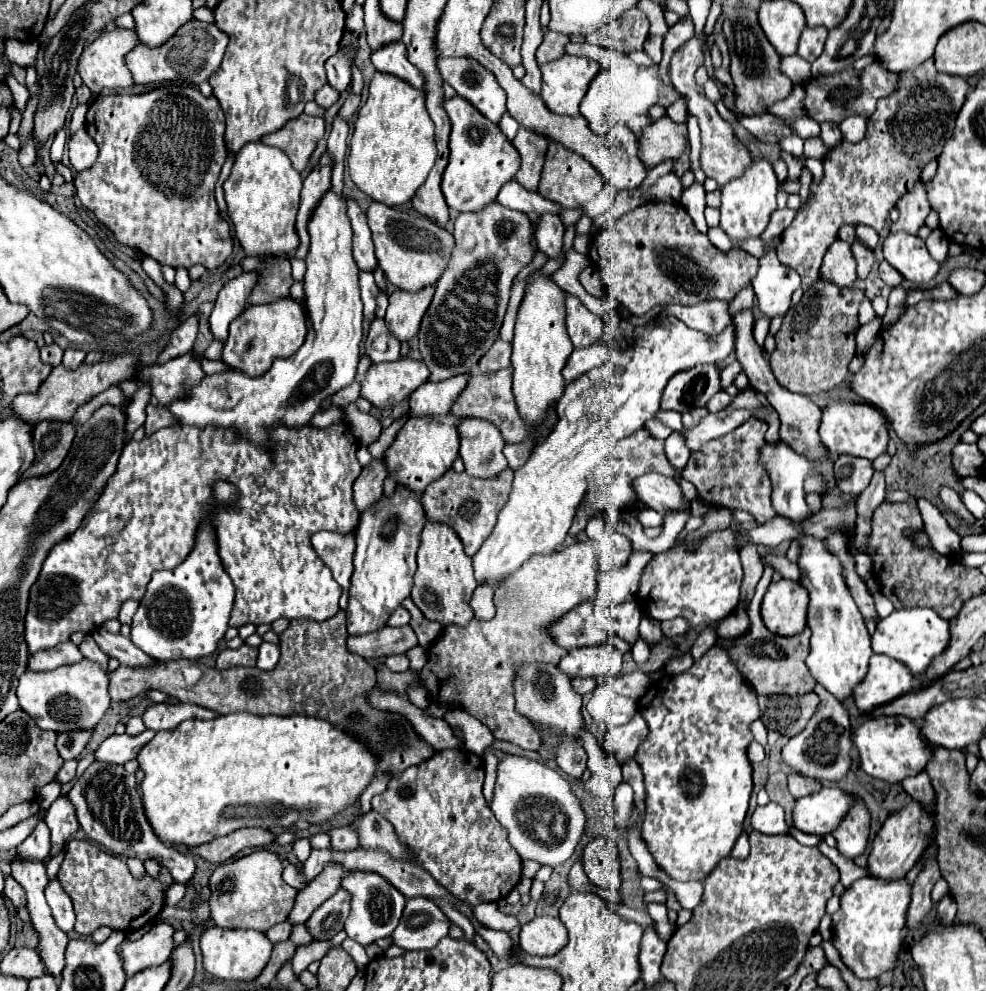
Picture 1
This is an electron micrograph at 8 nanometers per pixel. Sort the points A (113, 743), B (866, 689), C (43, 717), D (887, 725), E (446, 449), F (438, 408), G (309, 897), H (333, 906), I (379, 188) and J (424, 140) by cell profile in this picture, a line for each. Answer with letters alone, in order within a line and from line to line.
A
B
C
D
E
F
G
H
I J

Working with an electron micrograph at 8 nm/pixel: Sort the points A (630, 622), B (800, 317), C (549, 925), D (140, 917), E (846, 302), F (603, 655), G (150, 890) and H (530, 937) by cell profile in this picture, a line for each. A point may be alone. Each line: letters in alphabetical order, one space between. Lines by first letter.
A
B E
C H
D G
F

